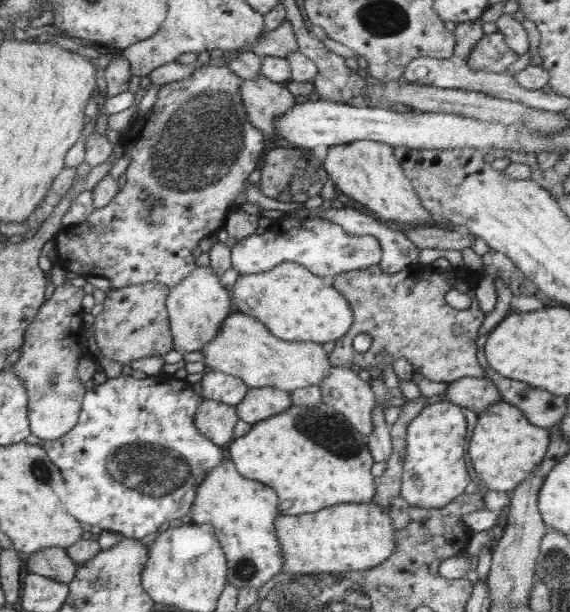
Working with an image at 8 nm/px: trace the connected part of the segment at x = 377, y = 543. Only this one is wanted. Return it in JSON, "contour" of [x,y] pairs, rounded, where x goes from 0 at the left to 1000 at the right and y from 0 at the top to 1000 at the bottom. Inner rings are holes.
{"contour":[[[656,819],[647,822],[598,822],[570,828],[547,840],[496,842],[489,840],[481,855],[484,876],[491,887],[500,926],[496,935],[516,938],[568,938],[581,935],[637,933],[665,926],[695,899],[689,856],[682,840]]]}

